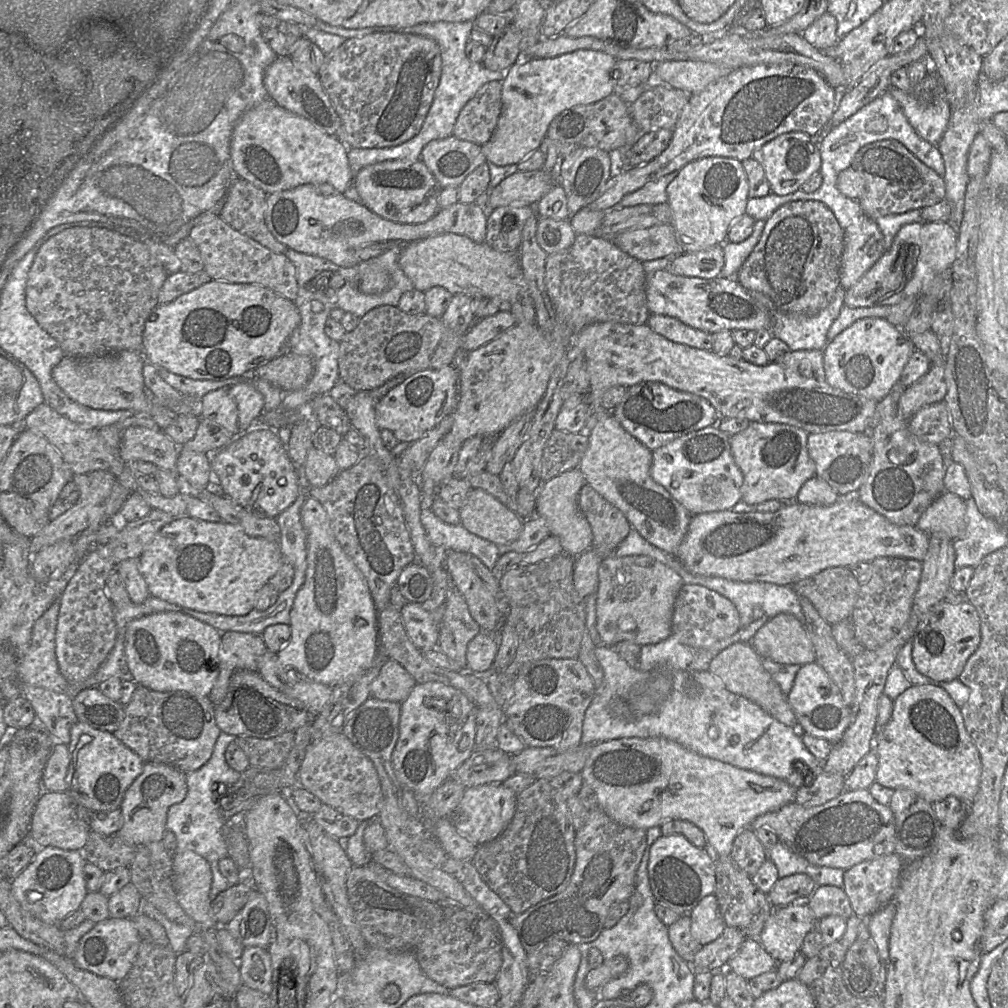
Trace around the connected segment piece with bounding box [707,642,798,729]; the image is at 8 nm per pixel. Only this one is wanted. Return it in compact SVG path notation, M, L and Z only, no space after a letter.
M738 642L714 657L707 671L719 678L730 692L754 702L780 723L798 729L797 719L787 700L787 695L764 669L762 660L763 658L759 656L751 643Z

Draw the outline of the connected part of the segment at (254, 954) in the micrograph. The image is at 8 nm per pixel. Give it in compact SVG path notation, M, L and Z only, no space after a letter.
M246 947L242 957L233 961L239 966L243 985L270 995L272 991L271 957L267 948Z

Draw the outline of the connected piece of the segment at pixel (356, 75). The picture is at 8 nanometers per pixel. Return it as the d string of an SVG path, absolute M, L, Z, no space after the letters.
M384 32L350 38L325 55L319 77L341 124L337 138L348 148L401 145L421 130L441 75L441 51L431 38Z

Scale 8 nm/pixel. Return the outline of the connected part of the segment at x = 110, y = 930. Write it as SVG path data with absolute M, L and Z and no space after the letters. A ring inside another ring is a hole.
M111 918L98 922L79 941L73 960L78 967L115 981L123 979L137 956L141 937L132 919Z

